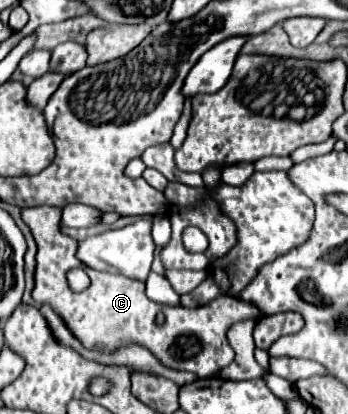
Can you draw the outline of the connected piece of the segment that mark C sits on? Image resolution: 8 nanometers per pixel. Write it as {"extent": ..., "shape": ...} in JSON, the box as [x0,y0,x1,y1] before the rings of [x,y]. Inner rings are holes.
{"extent":[22,206,260,377],"shape":[[[51,206],[30,207],[22,209],[22,221],[30,227],[34,241],[38,245],[36,251],[36,271],[34,271],[34,291],[32,297],[36,303],[50,303],[66,321],[70,331],[86,345],[104,351],[114,351],[116,347],[134,341],[148,347],[156,357],[174,369],[190,371],[198,377],[218,375],[226,365],[234,359],[234,349],[228,345],[226,331],[244,317],[255,321],[260,317],[260,311],[248,303],[242,303],[234,297],[218,297],[212,303],[186,309],[186,307],[160,307],[150,301],[144,293],[144,283],[114,273],[102,273],[84,267],[90,277],[90,287],[82,293],[74,293],[68,287],[66,273],[74,267],[82,267],[76,259],[76,245],[72,237],[66,237],[60,229],[62,209]],[[158,311],[164,313],[164,323],[156,323]]]}

